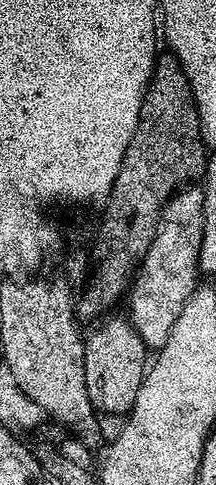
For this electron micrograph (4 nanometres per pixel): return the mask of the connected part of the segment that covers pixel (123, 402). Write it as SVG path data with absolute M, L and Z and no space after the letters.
M124 316L109 317L98 320L90 333L84 338L85 343L85 386L87 387L87 395L91 399L94 410L101 411L106 409L109 413L121 413L120 415L128 414L133 408L137 397L141 396L141 384L147 375L147 357L145 354L147 348L143 339L139 337L133 329L133 325L129 319Z

